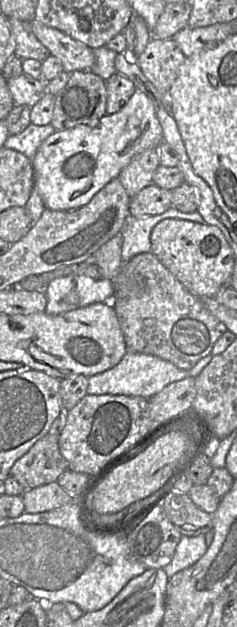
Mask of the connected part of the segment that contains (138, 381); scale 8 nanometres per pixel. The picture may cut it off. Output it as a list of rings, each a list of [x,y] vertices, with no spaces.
[[[126,352],[120,362],[114,367],[88,377],[87,394],[140,396],[149,399],[172,382],[187,377],[197,377],[212,358],[213,355],[209,354],[199,360],[193,368],[183,370],[176,367],[173,363],[154,355]]]

